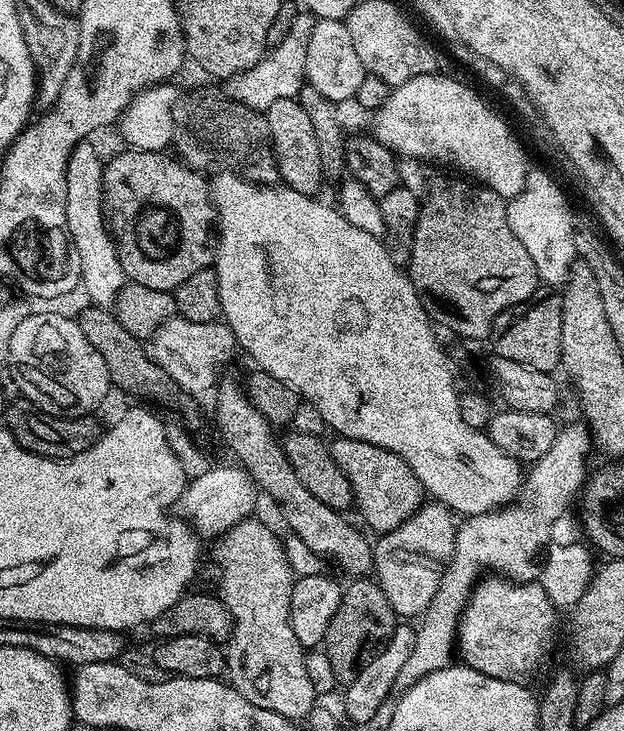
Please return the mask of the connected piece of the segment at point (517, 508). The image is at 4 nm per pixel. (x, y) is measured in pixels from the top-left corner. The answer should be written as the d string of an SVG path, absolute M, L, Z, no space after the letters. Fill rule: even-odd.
M583 423L580 424L561 427L557 431L554 446L550 446L546 455L531 465L532 477L529 480L527 477L522 484L523 499L486 514L467 517L464 524L457 527L456 545L440 578L438 590L416 628L414 650L410 650L410 658L406 658L402 670L398 670L397 689L409 688L426 674L447 668L453 663L460 616L472 597L476 581L489 570L521 582L532 582L538 577L538 583L546 590L550 602L560 610L571 609L584 597L592 582L594 563L582 545L554 545L540 572L540 555L552 536L552 527L563 514L564 507L571 502L572 495L575 492L577 495L578 489L585 483L584 459L594 451L592 434Z

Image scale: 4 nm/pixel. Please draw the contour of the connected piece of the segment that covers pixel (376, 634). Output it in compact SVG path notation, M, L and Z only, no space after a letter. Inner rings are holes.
M356 578L347 585L342 594L342 602L338 602L338 611L330 618L330 630L326 630L326 638L322 650L326 658L330 658L330 666L334 666L334 674L341 685L348 685L358 678L362 666L366 666L388 645L398 623L396 611L386 602L386 594L382 594L379 584L372 578Z

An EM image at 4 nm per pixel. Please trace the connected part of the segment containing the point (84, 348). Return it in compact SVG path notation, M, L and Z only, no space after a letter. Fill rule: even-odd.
M33 311L22 322L18 322L18 330L10 334L10 346L6 361L8 372L16 383L21 397L29 405L35 406L39 411L49 412L51 416L86 416L95 413L96 407L107 398L110 393L108 367L102 362L102 354L86 342L86 334L82 334L79 323L68 316L59 316L56 312Z

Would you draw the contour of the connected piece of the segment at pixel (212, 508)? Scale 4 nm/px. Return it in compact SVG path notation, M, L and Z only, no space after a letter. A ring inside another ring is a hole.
M224 464L221 468L210 466L201 476L192 476L180 496L178 512L201 537L219 537L238 522L249 519L256 508L258 487L256 481L239 466Z

